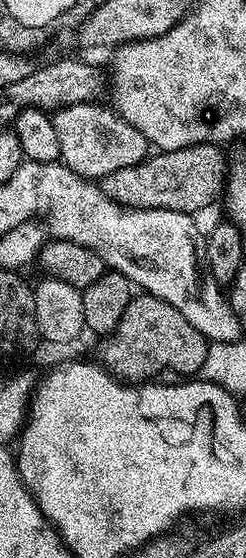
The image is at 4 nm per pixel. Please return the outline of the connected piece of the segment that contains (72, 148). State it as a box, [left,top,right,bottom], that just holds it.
[51,101,149,181]

